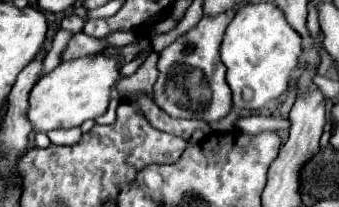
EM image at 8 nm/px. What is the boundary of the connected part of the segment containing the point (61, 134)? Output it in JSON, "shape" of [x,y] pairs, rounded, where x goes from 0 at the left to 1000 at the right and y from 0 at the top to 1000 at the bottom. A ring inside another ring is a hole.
{"shape":[[[230,609],[224,618],[171,618],[171,628],[142,638],[142,667],[159,696],[218,696],[224,676],[236,676],[236,657],[242,657],[242,628]]]}

